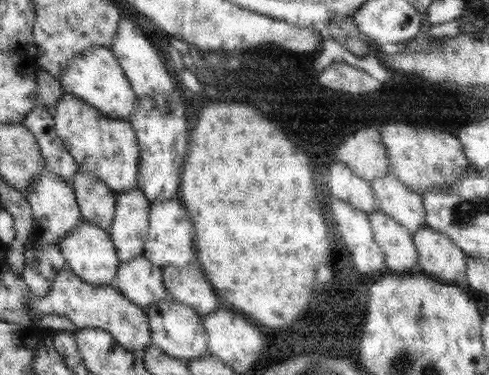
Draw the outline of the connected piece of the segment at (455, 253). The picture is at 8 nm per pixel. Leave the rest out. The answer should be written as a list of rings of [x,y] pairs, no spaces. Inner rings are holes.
[[[423,226],[412,235],[412,240],[422,273],[447,285],[465,281],[468,257],[448,236]]]

